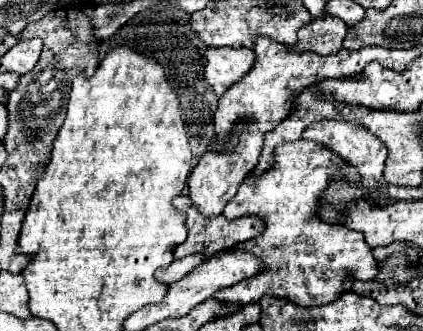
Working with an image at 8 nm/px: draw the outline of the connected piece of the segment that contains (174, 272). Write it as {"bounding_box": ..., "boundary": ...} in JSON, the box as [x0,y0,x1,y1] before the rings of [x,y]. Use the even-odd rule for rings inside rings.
{"bounding_box":[157,254,209,284],"boundary":[[[191,254],[191,256],[185,256],[181,260],[173,260],[171,266],[163,268],[157,272],[157,280],[163,280],[165,284],[171,284],[175,280],[181,280],[183,276],[187,276],[195,266],[203,264],[205,260],[209,260],[209,256],[199,256],[199,254]]]}

